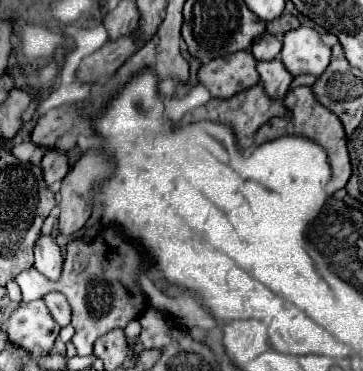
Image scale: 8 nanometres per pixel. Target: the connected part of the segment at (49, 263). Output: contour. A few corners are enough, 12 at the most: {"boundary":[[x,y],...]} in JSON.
{"boundary":[[41,234],[35,244],[35,268],[57,280],[63,254],[57,240]]}

